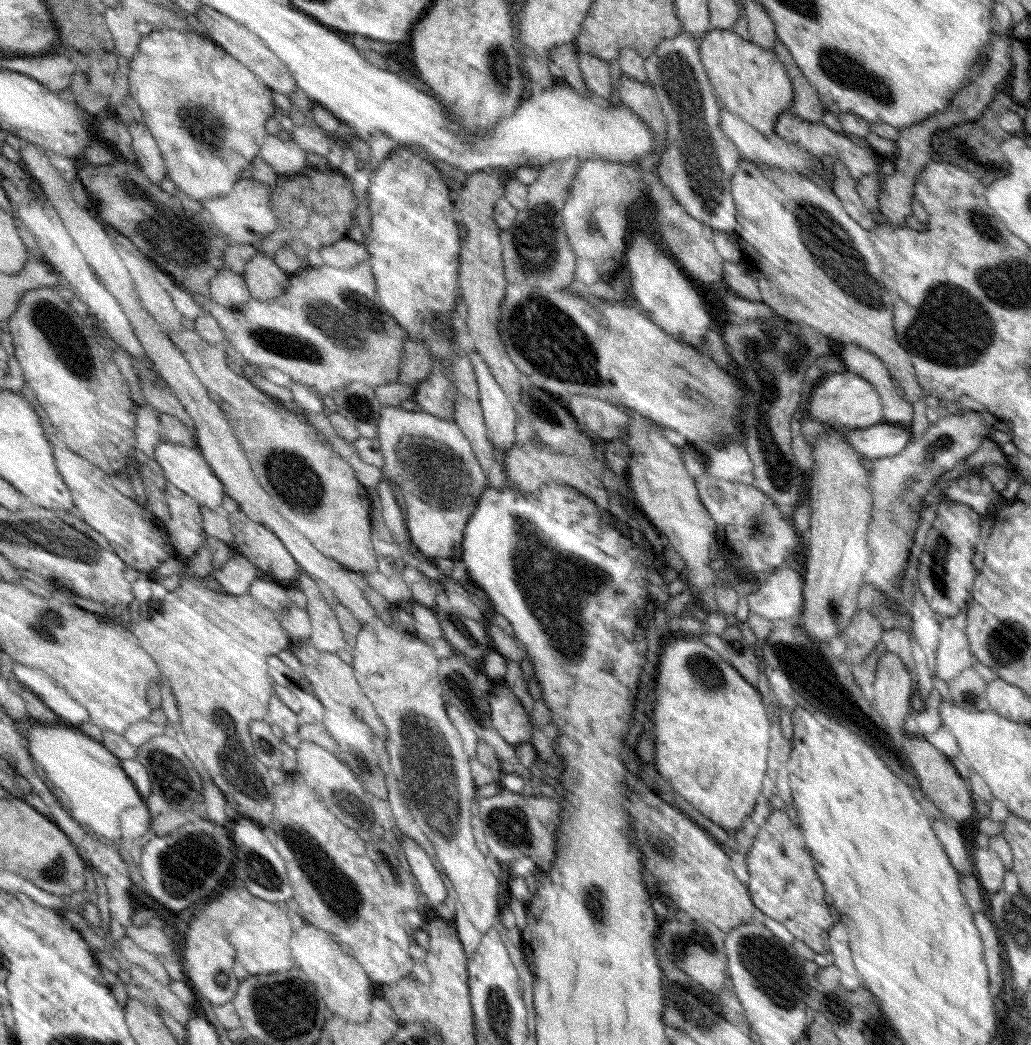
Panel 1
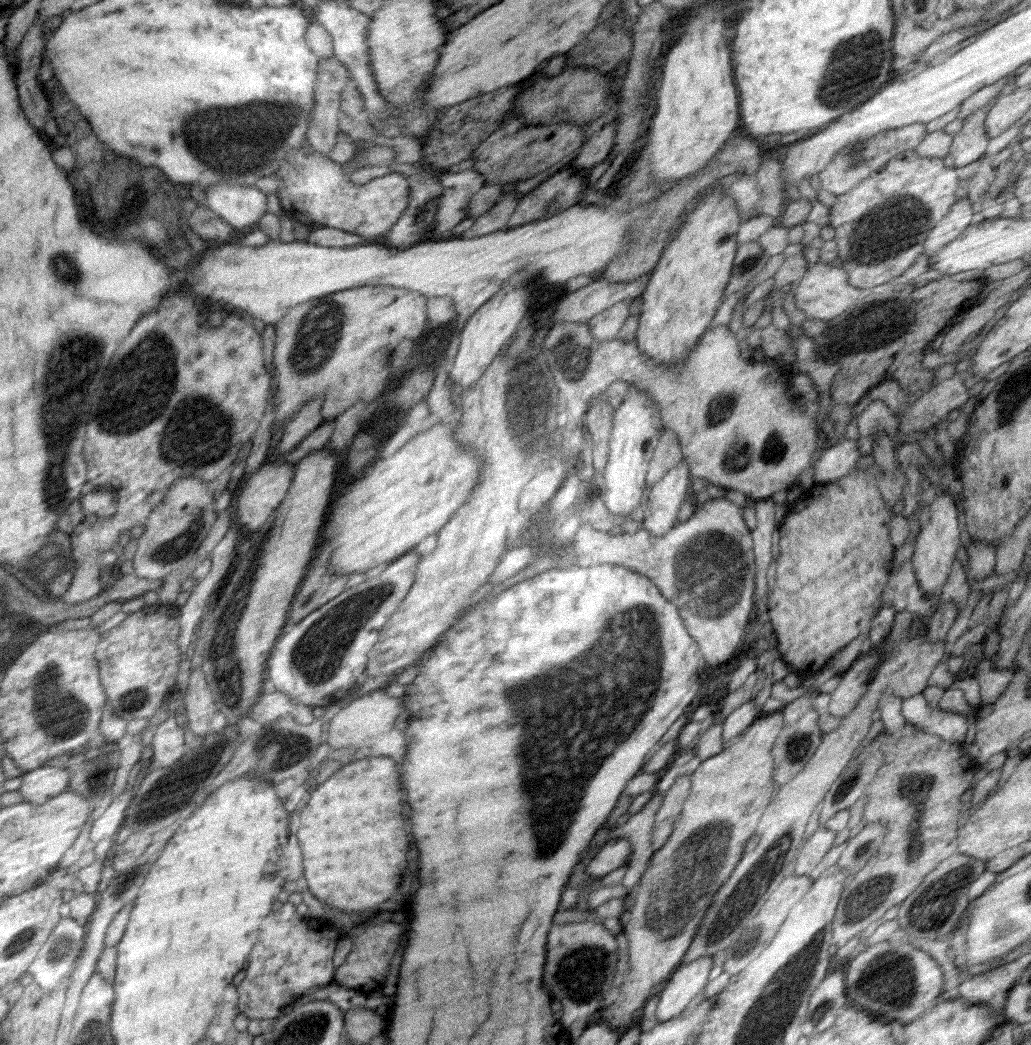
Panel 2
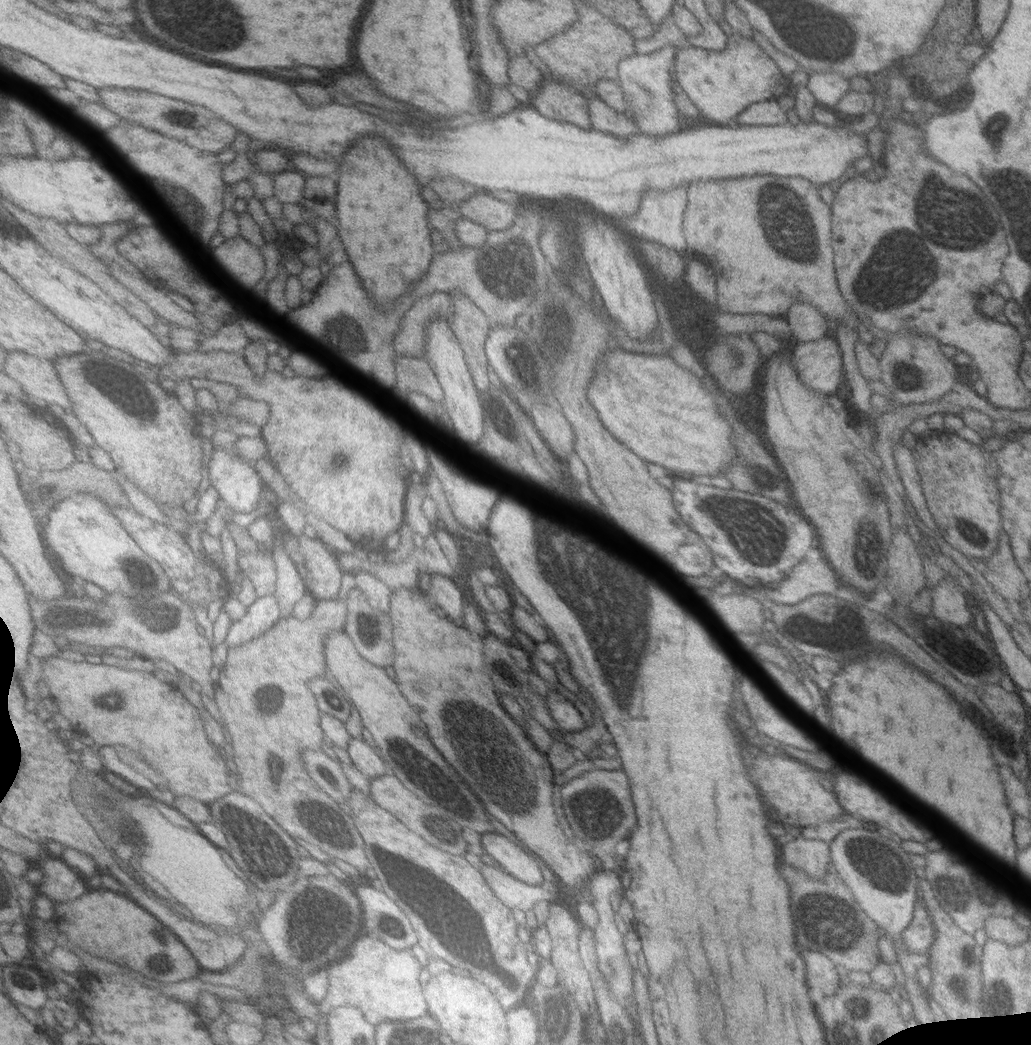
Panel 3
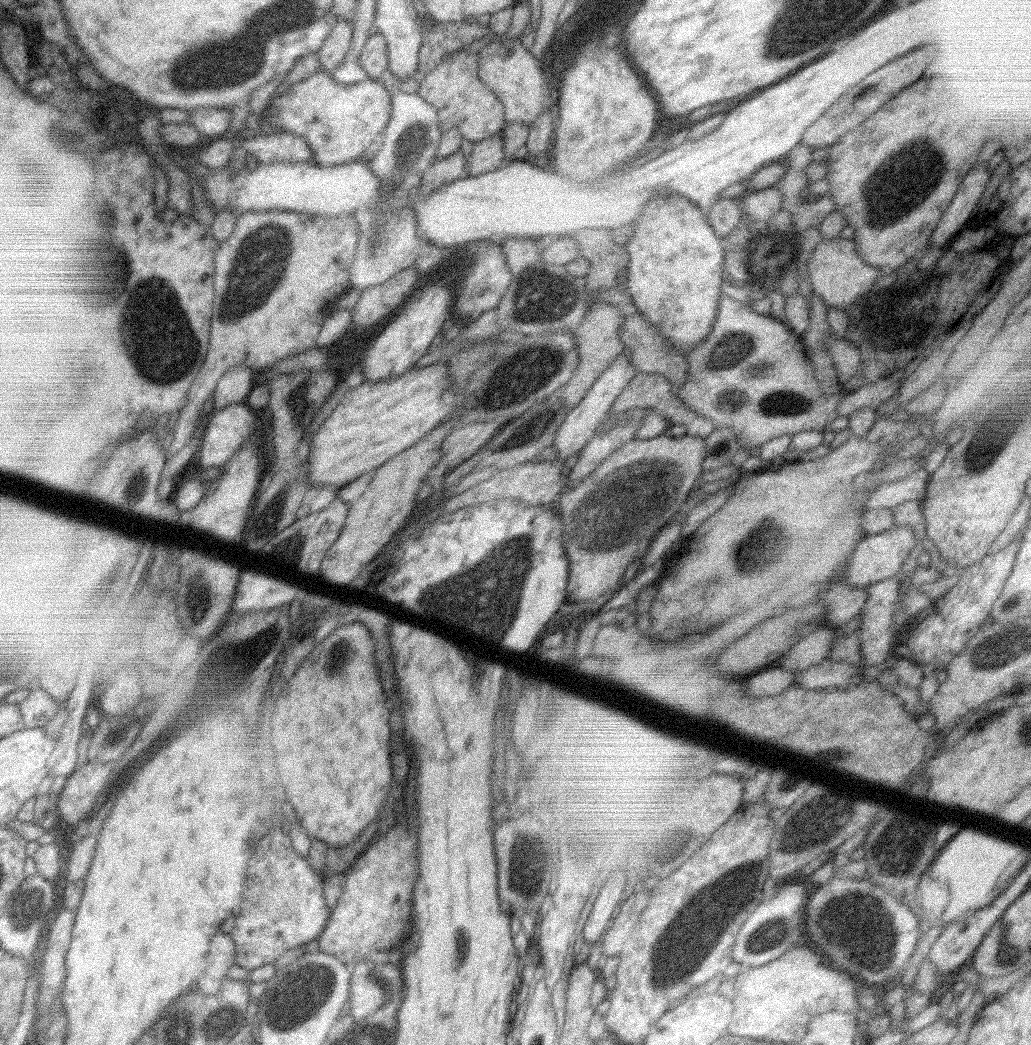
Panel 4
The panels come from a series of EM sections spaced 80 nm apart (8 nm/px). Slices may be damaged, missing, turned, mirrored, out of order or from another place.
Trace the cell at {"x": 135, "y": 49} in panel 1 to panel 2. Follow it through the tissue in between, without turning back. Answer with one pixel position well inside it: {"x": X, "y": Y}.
{"x": 966, "y": 147}

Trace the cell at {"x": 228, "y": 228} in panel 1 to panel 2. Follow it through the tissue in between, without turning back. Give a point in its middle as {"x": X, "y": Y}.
{"x": 820, "y": 292}

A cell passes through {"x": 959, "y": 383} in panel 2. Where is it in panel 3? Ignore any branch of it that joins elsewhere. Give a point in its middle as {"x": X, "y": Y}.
{"x": 336, "y": 445}

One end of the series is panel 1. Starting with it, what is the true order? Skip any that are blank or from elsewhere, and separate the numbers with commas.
1, 4, 3, 2

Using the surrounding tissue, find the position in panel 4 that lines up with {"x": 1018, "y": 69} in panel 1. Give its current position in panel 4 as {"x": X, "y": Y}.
{"x": 37, "y": 32}

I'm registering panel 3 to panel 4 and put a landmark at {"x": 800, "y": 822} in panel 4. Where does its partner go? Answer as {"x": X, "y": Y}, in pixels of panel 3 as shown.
{"x": 338, "y": 820}

